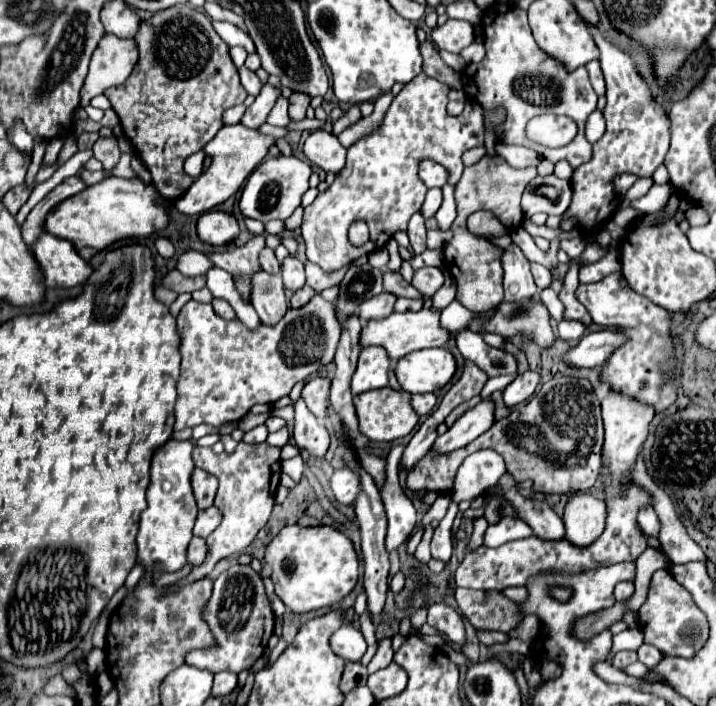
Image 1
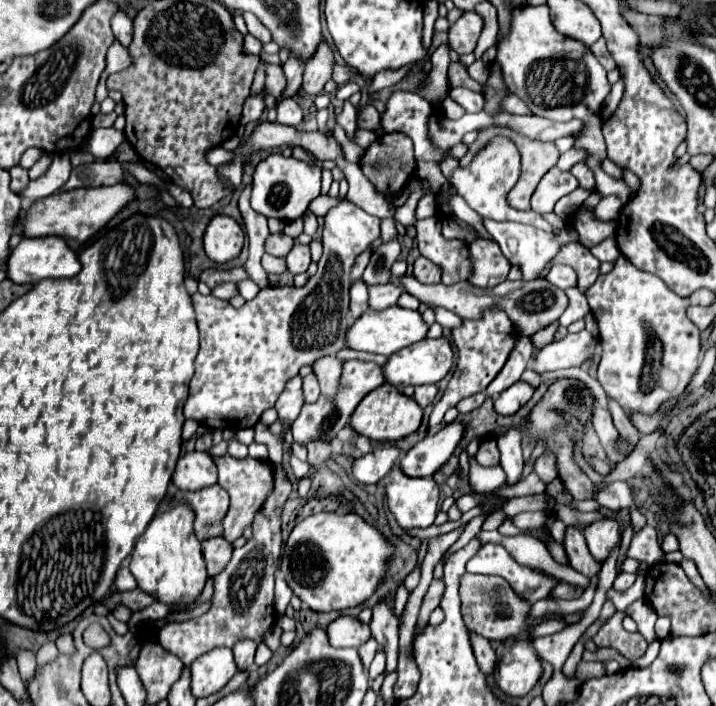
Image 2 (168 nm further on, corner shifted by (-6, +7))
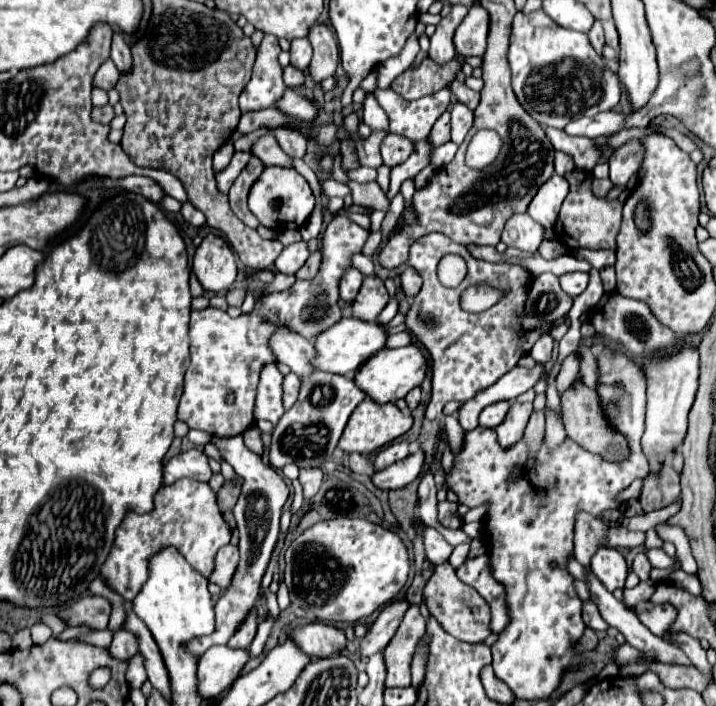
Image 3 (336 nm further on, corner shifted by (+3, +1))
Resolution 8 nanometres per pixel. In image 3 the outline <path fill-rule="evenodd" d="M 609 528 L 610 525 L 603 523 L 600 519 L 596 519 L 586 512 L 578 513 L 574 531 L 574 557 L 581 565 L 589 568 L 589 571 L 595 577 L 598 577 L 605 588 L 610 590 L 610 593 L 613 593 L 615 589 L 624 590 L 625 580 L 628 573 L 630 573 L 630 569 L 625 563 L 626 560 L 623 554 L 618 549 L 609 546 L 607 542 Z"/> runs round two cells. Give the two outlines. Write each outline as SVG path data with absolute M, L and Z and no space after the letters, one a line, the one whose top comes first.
M586 512L578 513L574 531L574 557L577 559L576 561L584 567L590 568L596 550L609 546L607 542L609 528L610 525Z
M611 546L600 547L592 557L589 571L598 577L610 593L615 589L624 590L625 580L630 573L625 561L618 549Z

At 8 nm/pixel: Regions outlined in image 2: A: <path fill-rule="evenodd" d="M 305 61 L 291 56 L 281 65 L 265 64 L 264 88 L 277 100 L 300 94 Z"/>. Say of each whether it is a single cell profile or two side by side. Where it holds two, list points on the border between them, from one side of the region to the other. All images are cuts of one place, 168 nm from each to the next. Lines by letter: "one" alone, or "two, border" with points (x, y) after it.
A: two, border (281, 65), (285, 82), (279, 96), (280, 98)

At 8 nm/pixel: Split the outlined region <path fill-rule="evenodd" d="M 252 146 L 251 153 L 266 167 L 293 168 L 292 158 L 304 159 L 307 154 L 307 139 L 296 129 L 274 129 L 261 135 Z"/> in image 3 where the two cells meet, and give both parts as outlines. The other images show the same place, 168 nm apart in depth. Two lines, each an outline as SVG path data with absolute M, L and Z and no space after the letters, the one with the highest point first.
M277 128L272 133L279 142L280 149L283 149L283 152L290 155L291 158L306 158L307 139L301 132L296 131L296 129Z
M267 132L261 135L251 147L251 153L255 157L259 157L260 161L266 167L278 166L293 168L293 159L290 155L280 149L279 142L277 142L275 135L272 132Z

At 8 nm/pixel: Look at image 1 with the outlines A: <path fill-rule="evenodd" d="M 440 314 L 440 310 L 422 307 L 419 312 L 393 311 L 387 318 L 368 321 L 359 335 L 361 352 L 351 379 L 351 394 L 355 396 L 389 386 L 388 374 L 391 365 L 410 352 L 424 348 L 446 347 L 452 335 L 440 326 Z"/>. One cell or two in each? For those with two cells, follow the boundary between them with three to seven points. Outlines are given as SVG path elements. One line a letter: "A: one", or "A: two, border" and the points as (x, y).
A: two, border (361, 348), (378, 346), (386, 352), (386, 355), (393, 362)

